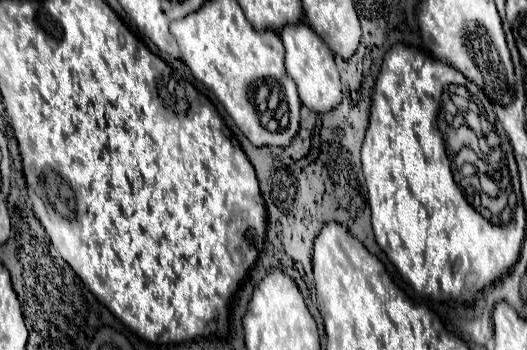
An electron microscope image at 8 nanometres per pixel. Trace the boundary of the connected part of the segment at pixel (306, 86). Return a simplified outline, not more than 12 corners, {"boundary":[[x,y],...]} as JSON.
{"boundary":[[305,24],[279,32],[301,102],[329,112],[341,80],[327,44]]}

